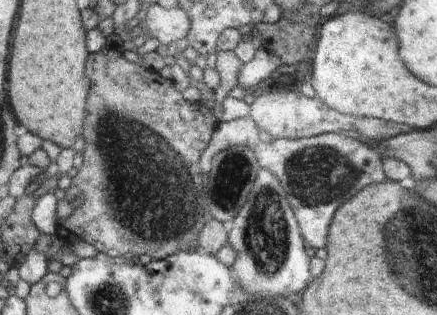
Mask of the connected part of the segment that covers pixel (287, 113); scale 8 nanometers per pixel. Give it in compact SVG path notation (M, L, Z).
M287 91L287 93L264 93L255 97L254 102L250 105L250 118L263 131L269 133L271 140L287 138L298 140L299 138L310 138L321 134L331 132L349 133L361 139L371 139L372 141L393 137L399 133L406 134L413 130L411 126L395 125L395 123L385 123L385 120L377 118L366 118L361 116L352 116L331 109L325 105L319 98L308 98L302 92Z

